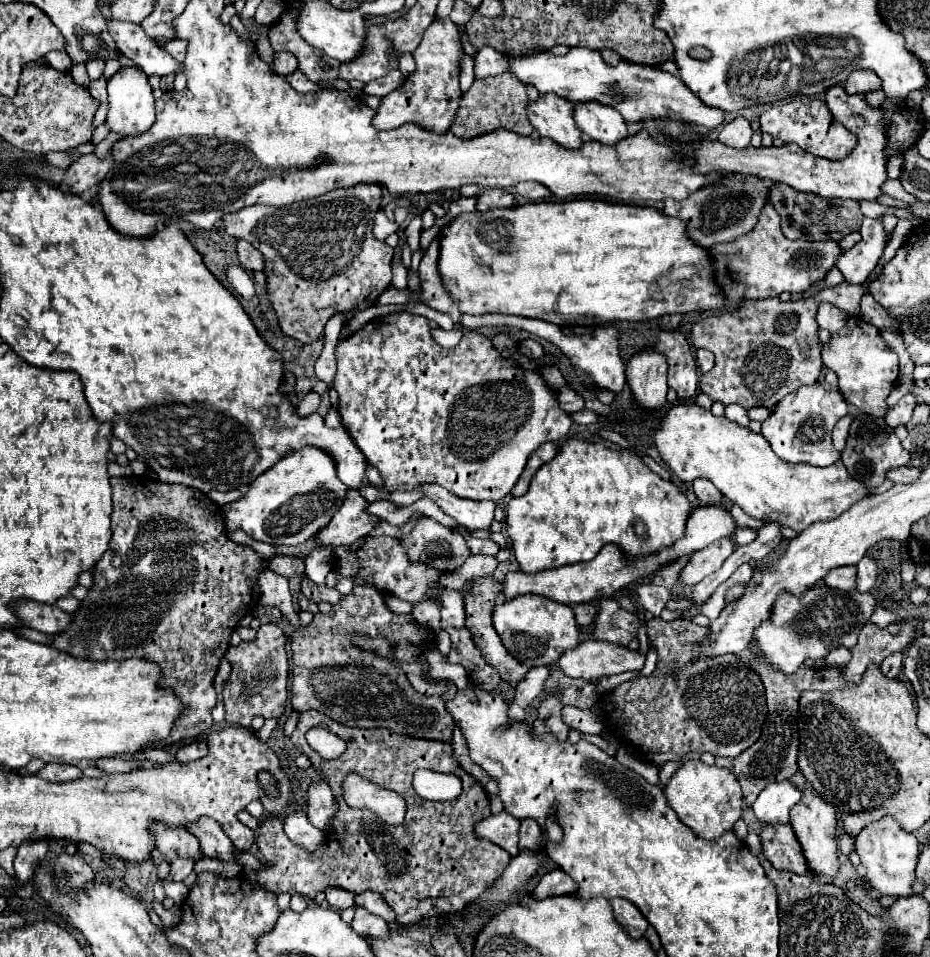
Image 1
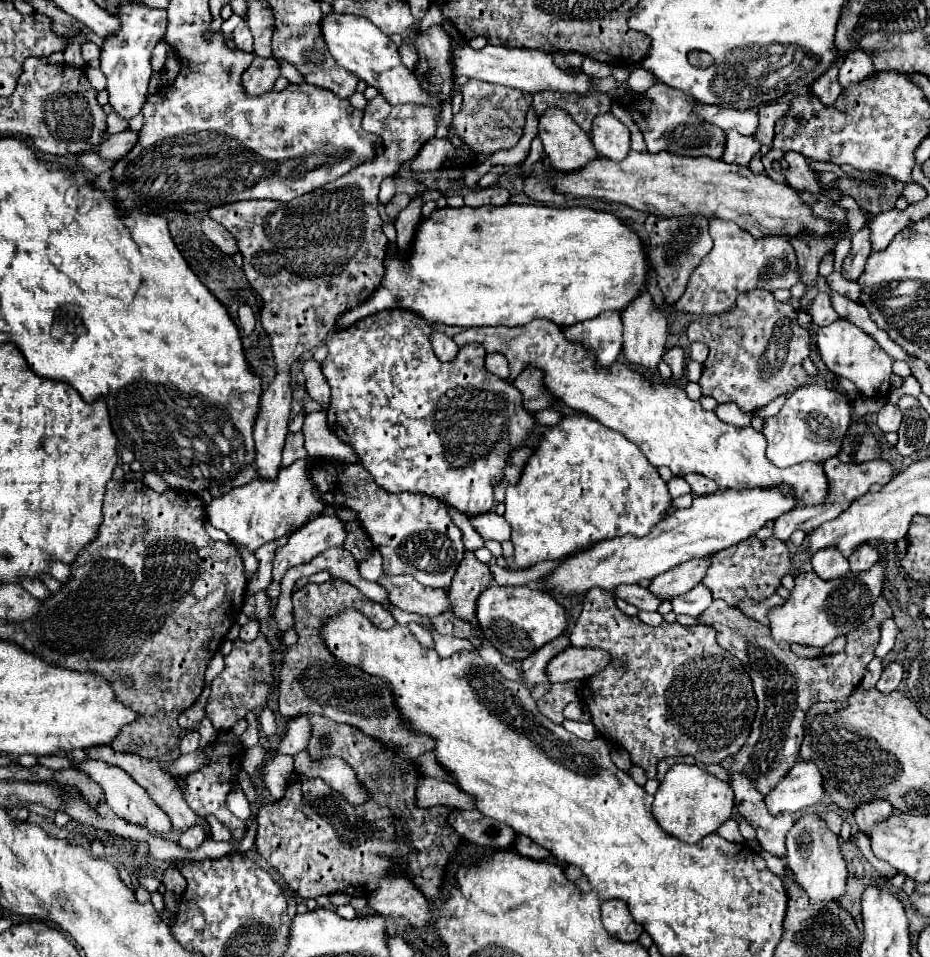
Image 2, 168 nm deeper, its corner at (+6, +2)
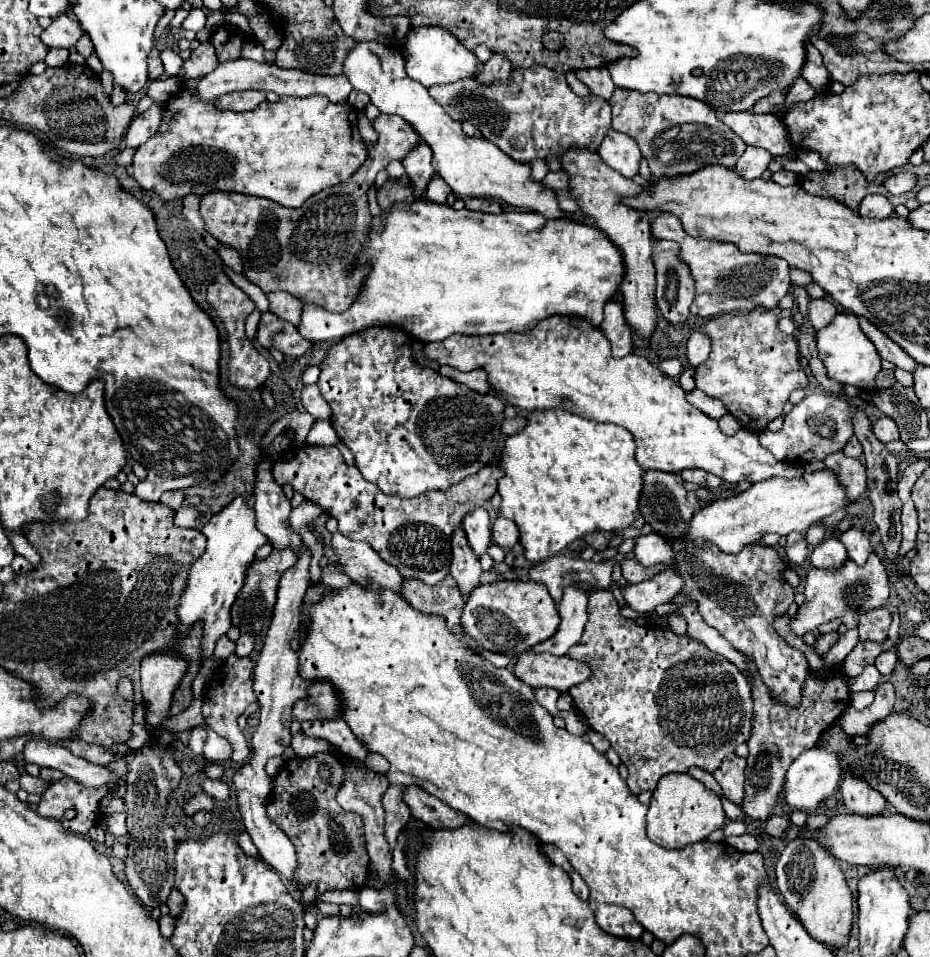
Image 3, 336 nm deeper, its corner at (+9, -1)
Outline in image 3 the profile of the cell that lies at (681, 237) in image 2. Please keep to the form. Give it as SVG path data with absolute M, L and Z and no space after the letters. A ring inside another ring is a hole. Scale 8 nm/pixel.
M654 241L656 305L670 323L684 323L690 315L694 285L688 267L680 261L674 241Z

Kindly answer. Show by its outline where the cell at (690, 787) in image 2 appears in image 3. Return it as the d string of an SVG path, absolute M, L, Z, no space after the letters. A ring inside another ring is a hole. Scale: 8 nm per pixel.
M670 773L658 781L652 793L646 815L646 835L650 841L664 849L682 849L686 845L704 841L712 831L722 829L724 821L726 815L716 793L708 791L688 773Z

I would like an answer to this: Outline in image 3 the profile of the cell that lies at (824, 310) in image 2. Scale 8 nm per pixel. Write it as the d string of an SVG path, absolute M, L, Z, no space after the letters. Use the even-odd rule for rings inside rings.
M812 299L808 303L808 319L816 331L822 329L824 325L828 325L836 313L838 313L836 305L828 299Z

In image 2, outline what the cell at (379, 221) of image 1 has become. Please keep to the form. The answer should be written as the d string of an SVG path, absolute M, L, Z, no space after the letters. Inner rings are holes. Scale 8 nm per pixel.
M385 178L381 182L381 192L379 192L379 204L387 204L395 194L395 186L393 186L393 178Z

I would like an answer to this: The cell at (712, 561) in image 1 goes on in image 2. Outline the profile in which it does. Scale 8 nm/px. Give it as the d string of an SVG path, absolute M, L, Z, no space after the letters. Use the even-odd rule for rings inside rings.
M709 556L683 562L667 572L655 576L653 582L649 584L649 590L663 600L685 594L705 578L707 568L709 568Z

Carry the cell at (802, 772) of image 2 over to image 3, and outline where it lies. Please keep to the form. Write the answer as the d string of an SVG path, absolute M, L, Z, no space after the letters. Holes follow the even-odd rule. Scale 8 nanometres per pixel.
M812 747L808 751L804 751L788 769L786 775L786 803L790 805L790 809L798 809L798 811L808 811L808 809L816 809L820 803L824 803L824 799L828 799L830 795L834 795L838 791L838 783L842 777L842 769L840 769L840 761L836 753L830 753L822 747Z

